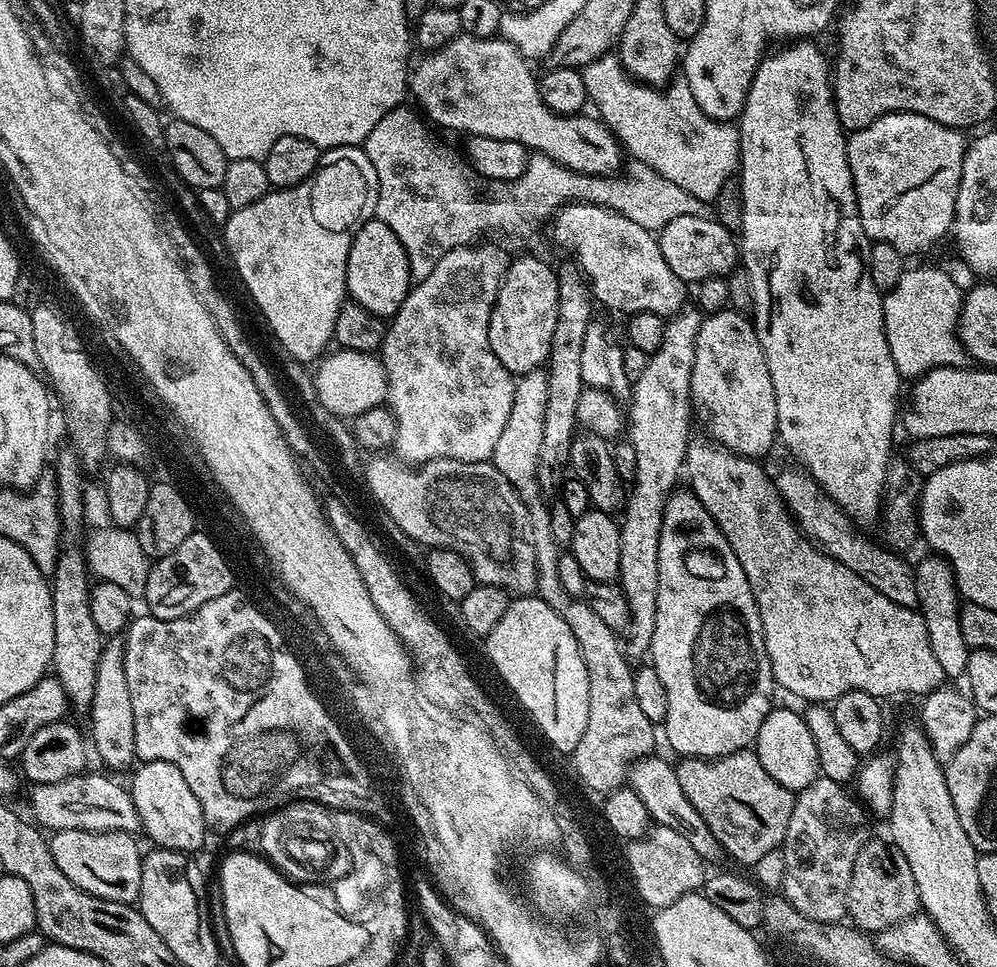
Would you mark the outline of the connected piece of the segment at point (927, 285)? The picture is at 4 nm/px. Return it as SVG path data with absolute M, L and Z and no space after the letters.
M909 267L898 278L898 282L883 297L884 325L886 326L886 342L890 342L890 358L894 358L894 366L901 377L919 378L935 368L963 368L966 364L966 353L960 341L960 301L962 288L948 272L940 268Z

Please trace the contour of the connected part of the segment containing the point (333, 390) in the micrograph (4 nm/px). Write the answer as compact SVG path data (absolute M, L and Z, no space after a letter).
M349 348L335 351L329 351L315 365L316 370L314 368L316 399L321 405L341 418L355 418L372 407L383 405L388 399L388 379L379 355Z

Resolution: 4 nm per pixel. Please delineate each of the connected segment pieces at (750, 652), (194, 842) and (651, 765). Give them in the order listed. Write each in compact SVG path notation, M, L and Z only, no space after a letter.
M691 490L673 491L664 504L658 538L658 594L650 666L666 686L666 718L662 736L680 758L716 760L755 745L756 735L774 707L772 667L766 654L762 618L742 570L706 506Z
M153 760L143 761L139 767L131 773L133 776L130 791L134 810L138 810L143 835L148 835L153 840L151 843L157 848L196 854L196 851L204 844L206 825L202 806L198 806L198 798L194 798L186 778L182 778L182 770L178 770L178 766L170 762L154 762Z
M649 754L642 757L631 765L628 770L627 783L642 798L642 803L648 811L648 819L653 825L670 830L678 830L686 842L690 842L690 847L700 855L709 865L725 863L724 847L710 834L710 826L706 826L702 814L690 806L690 798L682 791L682 785L678 783L678 774L675 767L667 764L662 757L657 754Z

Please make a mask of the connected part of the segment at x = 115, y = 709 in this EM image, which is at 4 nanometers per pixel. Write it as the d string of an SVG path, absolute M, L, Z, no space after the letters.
M108 638L103 641L98 658L98 670L94 670L94 698L86 710L86 716L89 726L92 727L90 744L94 749L95 759L97 756L108 768L131 769L136 760L134 709L130 703L130 689L126 683L123 639Z

